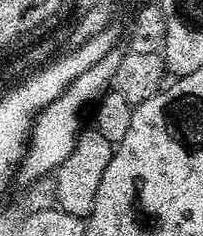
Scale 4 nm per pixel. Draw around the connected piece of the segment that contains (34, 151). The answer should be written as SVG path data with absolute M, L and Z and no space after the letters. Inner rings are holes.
M115 52L109 54L104 60L100 60L100 64L92 64L92 68L88 68L88 72L76 76L76 80L72 80L72 84L68 84L68 88L63 94L56 96L56 100L52 100L52 104L48 104L48 108L41 110L34 121L33 128L30 129L26 155L22 157L22 163L16 171L17 181L22 181L23 187L31 186L36 180L53 174L60 168L60 164L64 164L64 160L68 160L84 126L82 113L85 112L86 105L89 102L90 105L97 103L98 99L111 89L116 76L116 68L120 68L121 59L122 54Z

